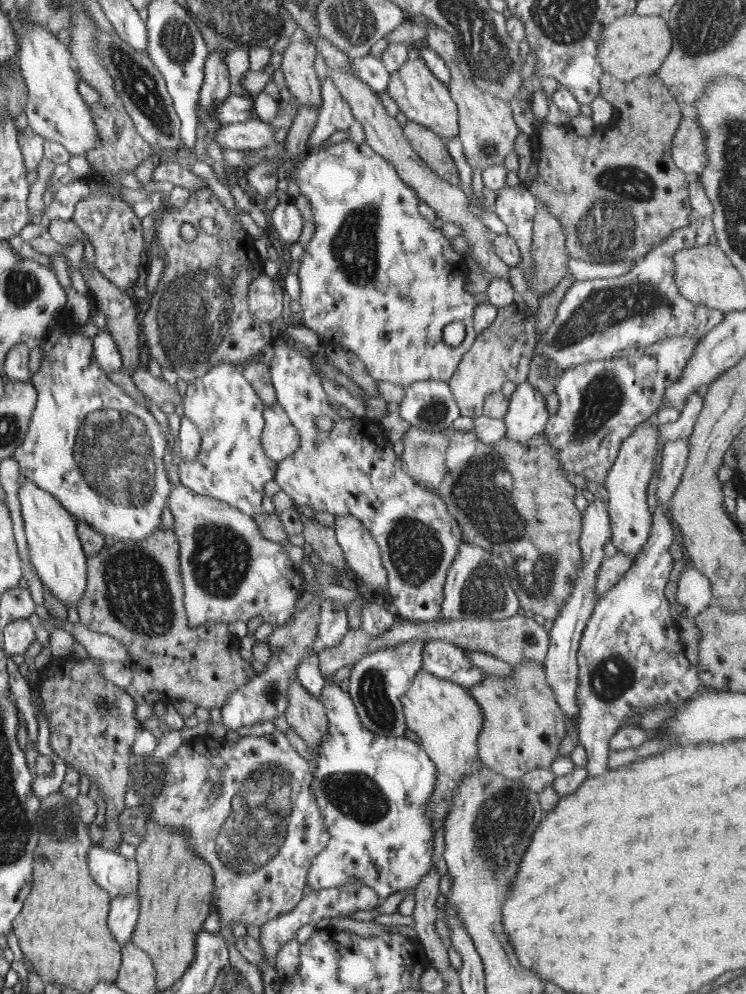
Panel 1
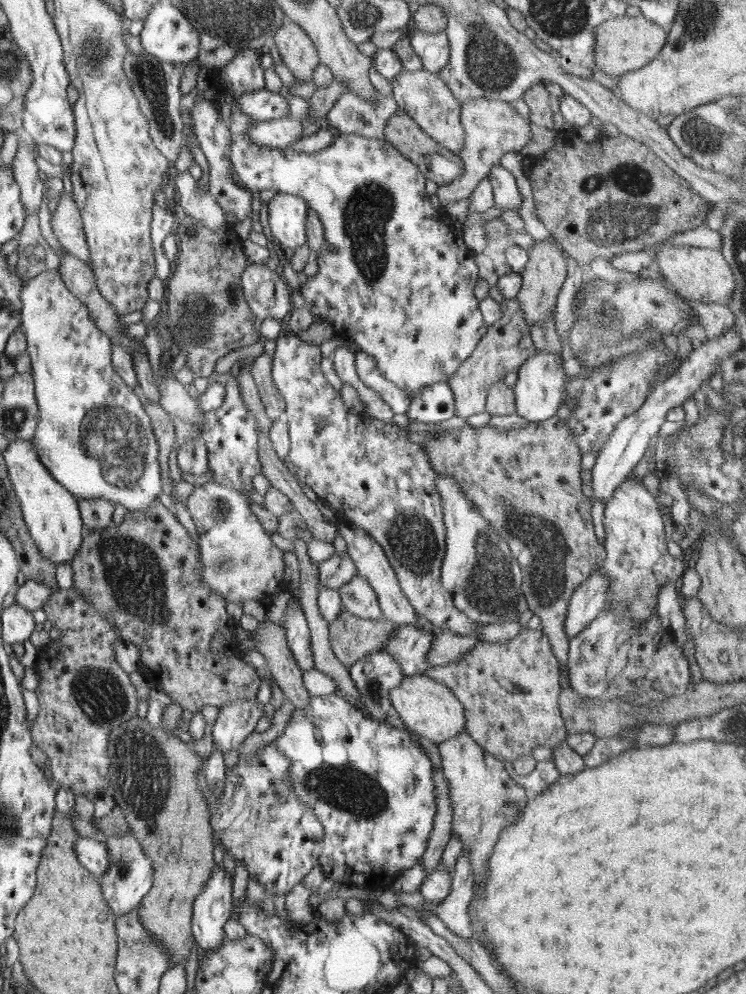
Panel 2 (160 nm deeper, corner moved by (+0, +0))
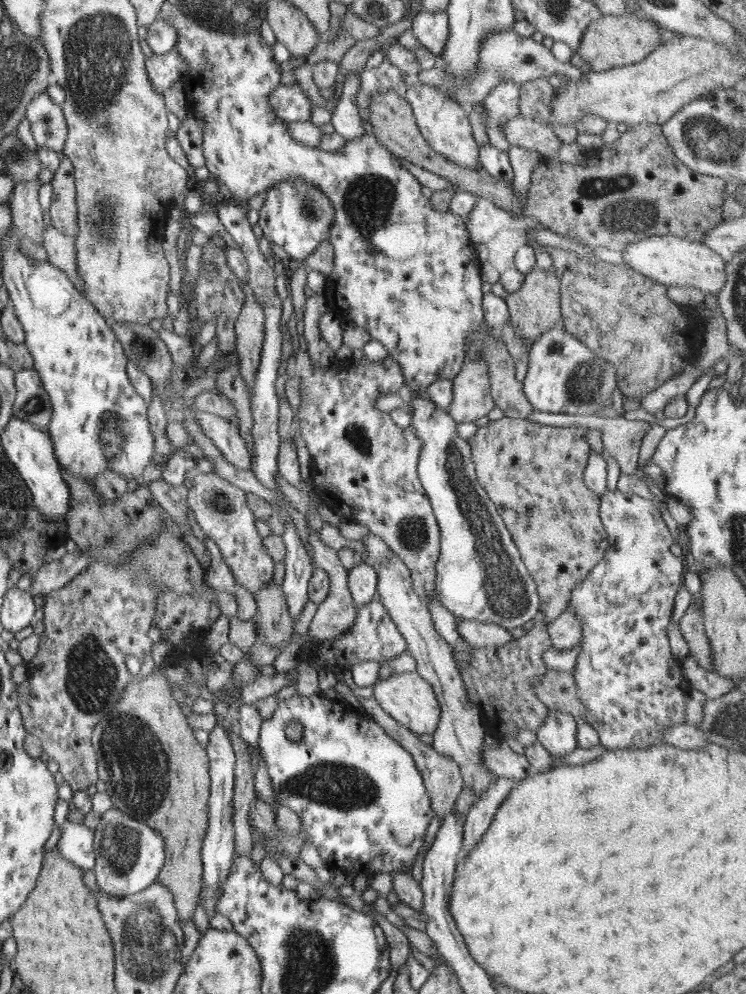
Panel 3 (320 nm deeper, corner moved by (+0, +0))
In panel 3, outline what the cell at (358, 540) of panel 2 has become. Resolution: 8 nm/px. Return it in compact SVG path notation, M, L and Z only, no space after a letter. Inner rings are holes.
M370 533L360 540L365 542L367 548L366 563L372 565L378 573L377 596L405 638L407 651L416 659L416 672L432 685L441 706L440 718L433 732L432 746L442 756L450 757L457 762L463 776L464 787L471 788L478 798L496 778L485 770L481 757L483 744L489 736L483 726L479 708L469 701L467 688L453 656L451 644L437 633L428 606L415 593L411 572L404 561L395 555L379 536Z

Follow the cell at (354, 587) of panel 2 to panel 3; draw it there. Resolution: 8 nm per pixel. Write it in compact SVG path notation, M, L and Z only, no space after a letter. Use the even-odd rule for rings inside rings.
M360 563L347 573L347 585L356 606L370 602L377 596L378 573L368 563Z

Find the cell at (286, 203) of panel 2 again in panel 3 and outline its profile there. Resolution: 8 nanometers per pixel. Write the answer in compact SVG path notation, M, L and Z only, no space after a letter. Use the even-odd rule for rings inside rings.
M298 177L295 181L290 179L274 184L266 191L266 198L259 210L259 225L263 230L264 238L274 242L276 246L284 248L292 257L301 263L308 258L321 242L329 240L329 228L335 220L335 210L332 201L319 189L319 186L310 184Z

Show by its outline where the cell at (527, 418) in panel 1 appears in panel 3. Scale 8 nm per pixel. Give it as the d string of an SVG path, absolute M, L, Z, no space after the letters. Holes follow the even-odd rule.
M561 325L543 331L529 349L528 359L528 372L522 384L526 400L534 410L554 414L592 415L598 409L612 406L612 393L618 384L614 364L592 354L590 348L578 342L578 338L574 338Z

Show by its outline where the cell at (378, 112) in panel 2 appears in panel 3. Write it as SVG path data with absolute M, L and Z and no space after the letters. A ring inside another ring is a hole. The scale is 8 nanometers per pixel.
M385 56L383 62L374 68L362 70L361 85L356 95L359 115L365 128L365 134L372 134L373 126L369 121L369 104L371 98L380 91L395 89L400 93L406 90L406 74Z

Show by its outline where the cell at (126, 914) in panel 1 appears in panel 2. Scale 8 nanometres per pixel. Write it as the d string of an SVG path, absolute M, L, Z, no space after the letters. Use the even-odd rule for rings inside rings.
M133 831L110 836L105 844L108 855L110 855L110 866L106 874L99 878L100 887L102 887L102 895L108 907L116 916L121 917L132 909L139 908L142 898L153 886L154 868L152 868L150 858L142 854L140 841L136 840Z

